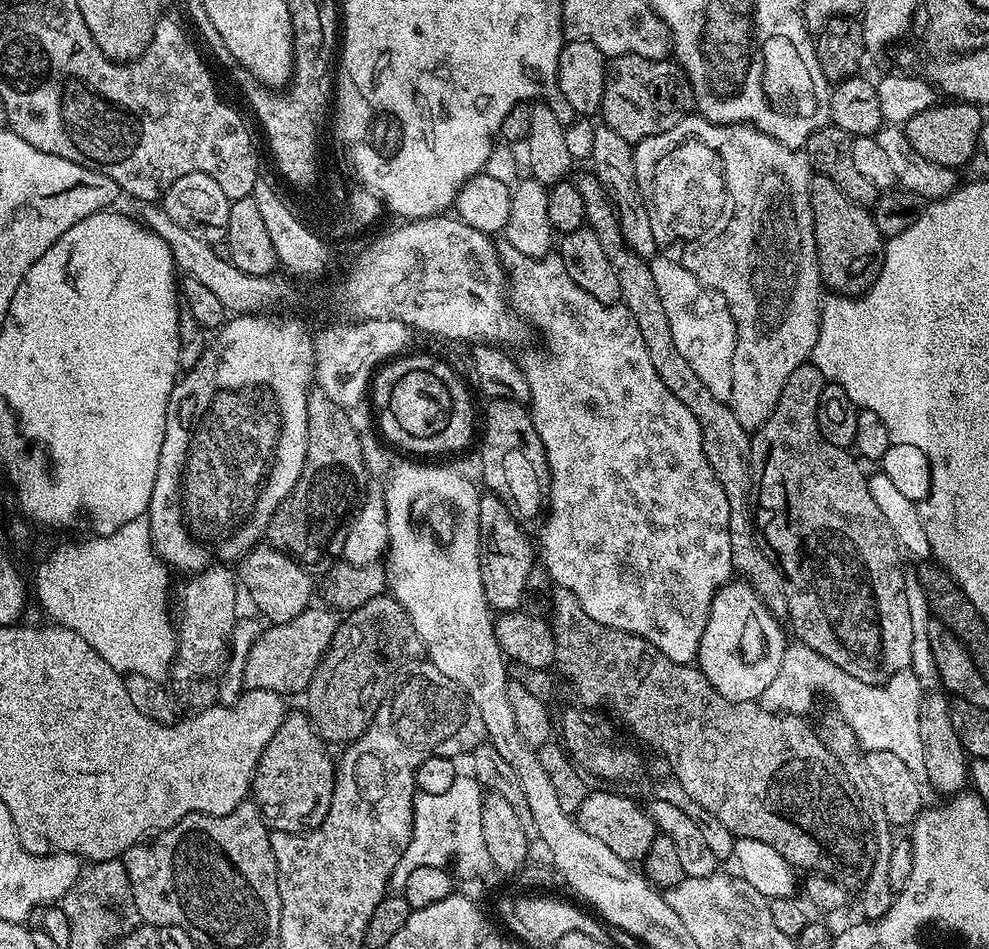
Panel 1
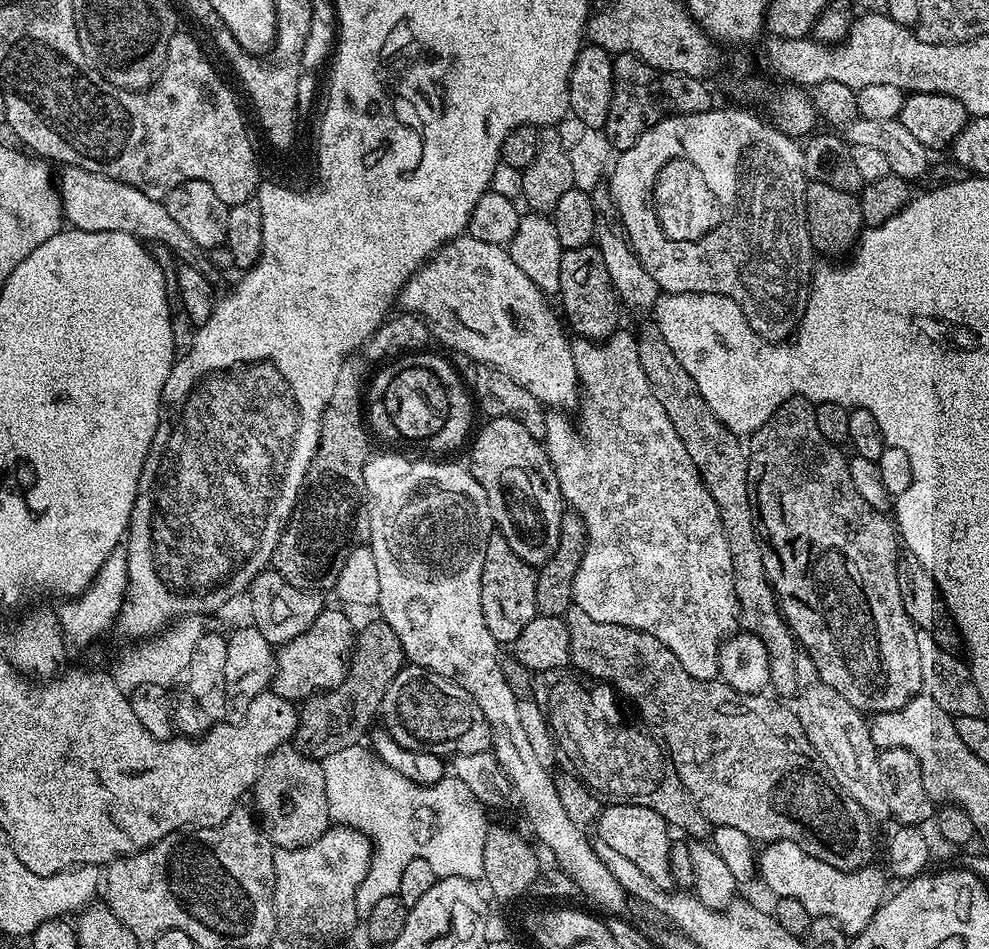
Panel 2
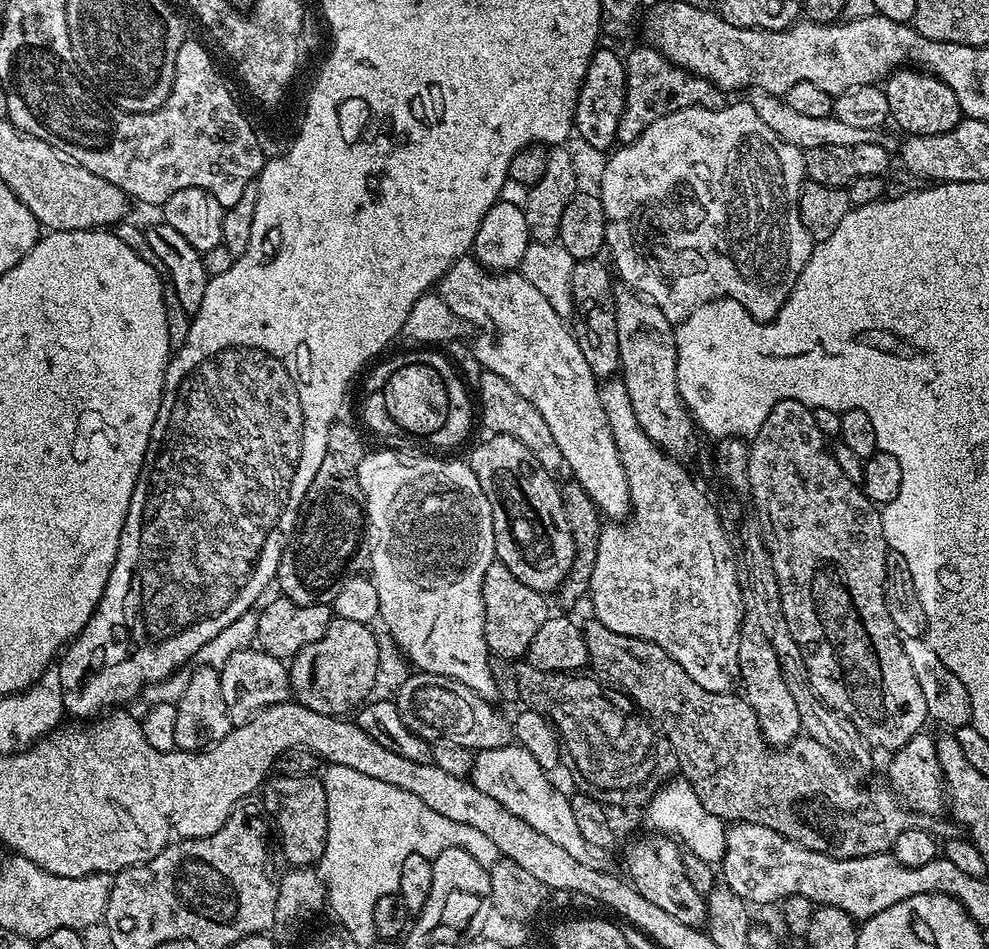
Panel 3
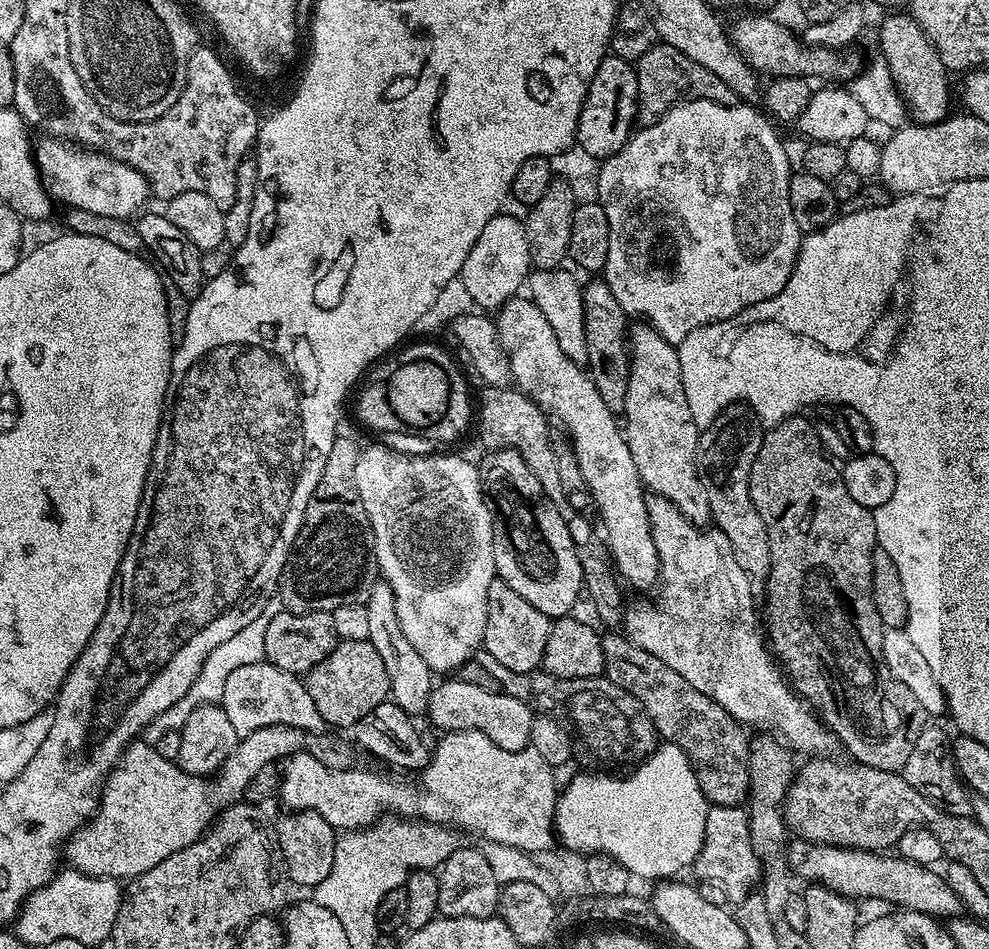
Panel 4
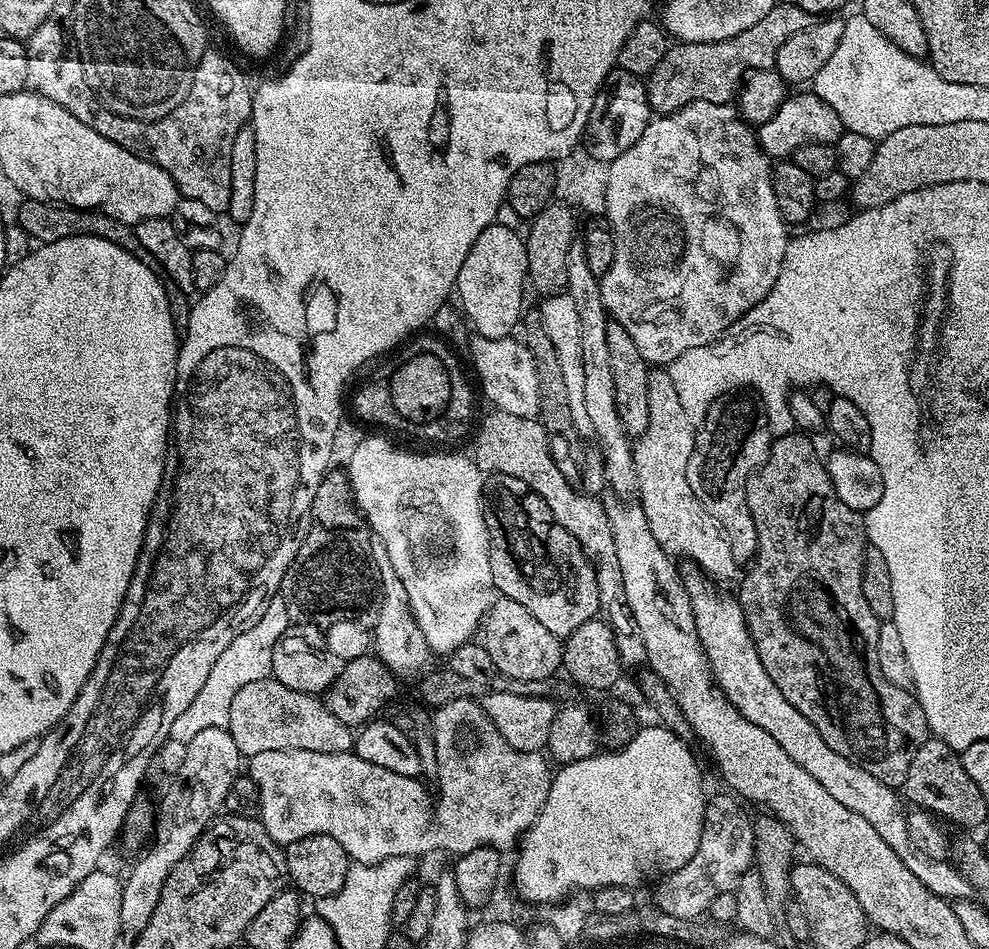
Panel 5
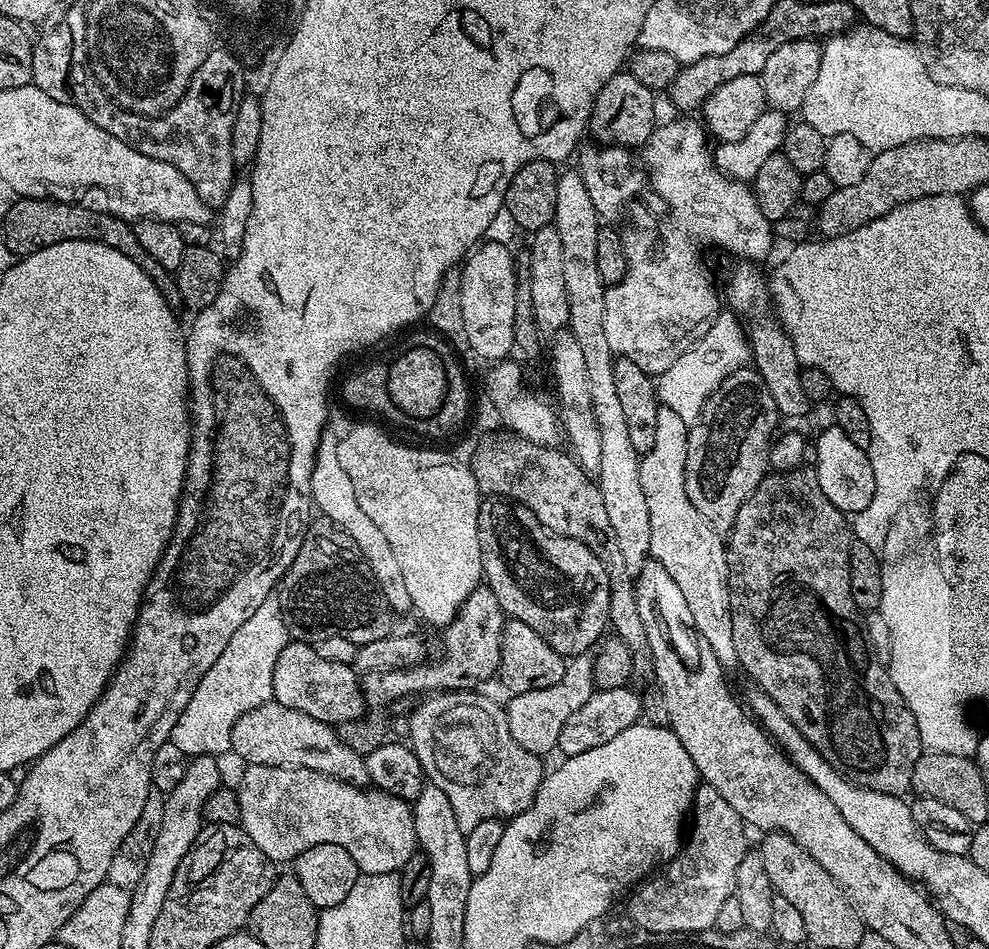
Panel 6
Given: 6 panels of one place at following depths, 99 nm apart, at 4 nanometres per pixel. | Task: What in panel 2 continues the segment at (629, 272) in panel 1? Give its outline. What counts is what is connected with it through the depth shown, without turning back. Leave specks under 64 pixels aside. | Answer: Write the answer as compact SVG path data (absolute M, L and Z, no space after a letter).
M654 322L642 325L635 337L638 362L642 362L642 370L646 370L646 378L650 378L650 386L654 394L658 394L658 402L666 406L666 414L670 414L670 422L674 422L674 430L678 430L678 438L682 438L682 446L686 446L686 454L690 454L706 490L710 490L710 498L714 498L718 506L726 534L726 546L730 546L734 590L740 603L739 623L743 631L752 632L762 638L770 654L768 682L771 691L780 698L795 697L800 686L800 675L796 673L798 645L792 629L784 621L776 591L768 579L767 570L764 569L764 545L758 531L754 505L750 499L748 454L745 445L741 437L722 426L710 406L706 406L706 398L698 394L694 378L686 374L682 362L678 362L674 350L666 346L666 338L662 338L662 330L658 330Z

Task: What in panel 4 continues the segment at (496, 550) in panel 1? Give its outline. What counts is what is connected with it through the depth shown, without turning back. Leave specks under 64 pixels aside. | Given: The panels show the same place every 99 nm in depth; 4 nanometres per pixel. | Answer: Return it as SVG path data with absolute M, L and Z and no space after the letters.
M499 578L490 582L490 591L486 593L486 626L484 627L483 651L492 655L491 659L501 663L509 670L523 674L537 671L544 663L546 638L550 638L552 620L542 614L542 610L530 606L522 594Z

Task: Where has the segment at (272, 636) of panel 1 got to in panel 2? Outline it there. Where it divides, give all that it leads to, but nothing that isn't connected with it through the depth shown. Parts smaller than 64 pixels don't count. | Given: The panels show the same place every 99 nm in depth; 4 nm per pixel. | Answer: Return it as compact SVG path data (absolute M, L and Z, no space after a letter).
M325 607L306 631L277 649L277 671L272 690L280 697L302 702L343 682L350 658L350 654L344 651L344 618L349 613L336 608Z

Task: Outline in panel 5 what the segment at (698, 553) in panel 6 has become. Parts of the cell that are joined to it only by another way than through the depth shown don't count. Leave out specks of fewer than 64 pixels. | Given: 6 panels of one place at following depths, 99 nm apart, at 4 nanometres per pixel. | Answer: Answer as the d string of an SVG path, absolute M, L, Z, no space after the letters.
M666 370L649 371L648 385L650 422L643 434L635 437L632 446L640 508L646 514L646 522L650 522L654 538L658 538L669 556L693 560L696 563L693 565L713 581L728 580L738 572L730 546L726 546L726 538L715 518L694 498L690 482L686 482L686 462L690 462L694 450L697 425L690 422Z

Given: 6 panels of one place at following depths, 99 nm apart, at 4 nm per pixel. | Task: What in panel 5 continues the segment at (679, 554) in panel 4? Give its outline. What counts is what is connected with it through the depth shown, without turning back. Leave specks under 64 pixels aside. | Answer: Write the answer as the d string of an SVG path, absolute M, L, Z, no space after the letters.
M692 570L689 576L685 575L683 582L692 603L694 622L698 630L700 645L708 659L708 668L712 671L712 679L716 687L724 692L724 697L741 714L750 718L754 726L762 726L762 730L766 730L766 734L770 734L770 738L774 738L774 742L778 742L778 746L782 746L782 750L786 750L786 754L790 754L790 758L794 758L794 762L798 762L798 766L802 766L802 770L806 770L810 778L815 778L831 796L838 798L842 806L854 810L854 814L862 814L862 818L866 818L866 822L870 822L870 826L874 826L874 830L882 834L882 842L886 842L886 846L890 846L890 850L894 850L894 854L898 854L898 858L906 862L906 870L910 870L910 874L914 874L914 878L918 878L918 882L922 882L926 890L938 894L949 902L965 899L970 892L968 879L958 871L955 863L926 858L926 854L922 854L910 842L910 834L906 834L906 808L897 789L878 782L874 774L862 770L854 762L842 758L842 754L830 750L830 746L822 742L822 734L818 734L818 730L814 730L814 726L810 726L810 722L806 722L806 718L802 718L802 714L798 714L798 710L794 710L794 706L790 706L790 702L782 698L782 690L778 690L778 686L770 682L770 674L766 674L766 666L762 666L762 658L758 658L758 650L750 638L750 630L744 621L739 599L733 593L731 596L728 592L716 592L717 585L699 570Z

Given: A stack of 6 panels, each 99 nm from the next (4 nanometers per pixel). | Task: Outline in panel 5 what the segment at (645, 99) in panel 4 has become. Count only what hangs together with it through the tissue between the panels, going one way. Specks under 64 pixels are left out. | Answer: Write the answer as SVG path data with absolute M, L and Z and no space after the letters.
M777 2L774 10L758 22L758 26L750 26L750 30L742 30L734 38L719 40L713 44L673 43L662 54L662 62L654 66L654 70L646 78L648 101L653 113L665 114L678 111L687 104L699 100L706 102L729 104L740 95L740 85L745 76L754 70L763 68L775 69L776 55L793 34L798 30L806 30L813 22L813 13L802 10L795 2Z

